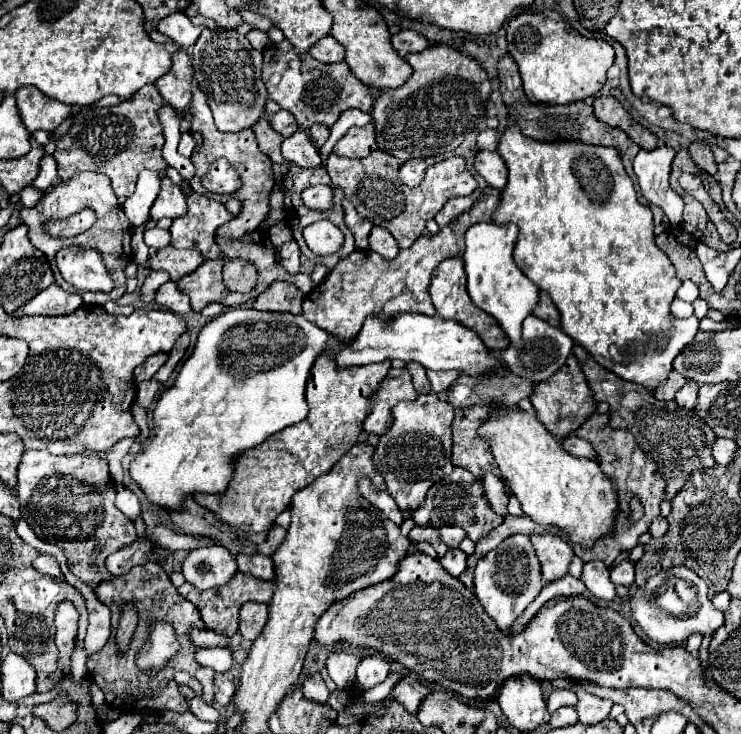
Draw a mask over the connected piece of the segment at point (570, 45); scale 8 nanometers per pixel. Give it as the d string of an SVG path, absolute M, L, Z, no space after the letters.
M555 11L519 13L509 21L507 43L521 71L525 95L535 103L571 103L597 95L615 59L615 49L609 41L581 37Z

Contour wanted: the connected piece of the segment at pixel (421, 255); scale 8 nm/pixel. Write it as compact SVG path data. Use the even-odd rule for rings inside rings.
M487 187L479 201L465 213L453 219L447 227L439 229L433 237L421 235L409 249L401 249L399 255L393 261L383 261L373 251L353 251L347 259L341 259L341 263L323 279L303 301L303 315L317 323L323 331L333 335L339 343L347 345L351 343L357 333L363 327L363 321L369 317L383 317L393 319L399 313L423 313L423 315L435 315L435 307L429 297L429 279L431 269L435 269L441 261L447 257L463 255L465 231L481 221L491 221L491 213L497 207L501 191Z

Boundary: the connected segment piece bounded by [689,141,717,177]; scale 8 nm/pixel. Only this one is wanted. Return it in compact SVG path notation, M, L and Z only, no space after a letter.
M699 141L691 143L691 145L689 145L689 153L691 153L693 161L695 161L703 171L707 171L709 175L717 177L717 163L715 163L713 153L711 153L711 149L709 149L707 143L699 143Z

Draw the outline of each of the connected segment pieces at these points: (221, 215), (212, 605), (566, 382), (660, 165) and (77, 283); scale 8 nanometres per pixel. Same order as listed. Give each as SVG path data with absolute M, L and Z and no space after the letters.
M191 193L187 197L187 213L177 217L171 225L171 245L177 249L197 249L205 255L205 259L217 259L221 249L215 243L213 231L231 219L233 215L223 203Z
M235 573L232 579L223 585L223 587L215 587L215 589L211 589L211 591L195 591L195 587L191 587L191 583L183 583L177 591L179 591L179 595L181 595L183 599L195 603L195 607L199 609L201 619L205 621L205 627L207 627L207 629L231 637L231 635L237 633L237 613L239 613L241 606L247 603L247 601L257 601L257 603L268 604L269 601L271 601L273 589L275 589L275 583L272 581L263 581L263 579L257 579L257 581L255 581L253 575Z
M573 355L559 369L559 373L555 373L551 379L535 385L533 395L531 395L531 403L535 407L537 419L545 425L545 429L549 433L553 433L559 439L575 433L587 421L587 417L597 409L597 403L593 399L593 391L589 389L587 379L579 367L579 361Z
M657 147L653 151L641 149L633 161L633 169L645 199L665 211L671 225L677 227L683 215L683 199L669 187L671 163L675 149Z
M67 247L55 259L63 279L79 291L109 292L114 286L97 251Z

